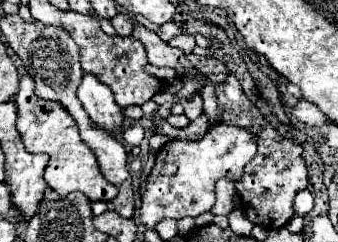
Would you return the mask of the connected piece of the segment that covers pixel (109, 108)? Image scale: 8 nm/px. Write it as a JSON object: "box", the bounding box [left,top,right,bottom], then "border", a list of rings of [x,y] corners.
{"box":[78,71,124,133],"border":[[[84,71],[78,87],[78,99],[90,119],[108,133],[112,133],[124,119],[120,107],[116,107],[116,101],[112,99],[112,91],[92,73]]]}

